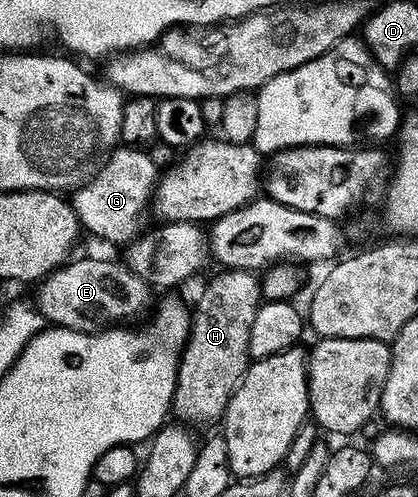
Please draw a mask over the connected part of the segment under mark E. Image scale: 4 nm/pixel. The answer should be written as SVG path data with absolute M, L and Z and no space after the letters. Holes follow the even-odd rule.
M78 257L53 269L47 277L37 282L38 312L51 326L75 329L81 333L96 333L100 329L130 323L141 313L149 314L155 304L152 286L136 275L121 260L105 261L102 257ZM126 321L126 322L121 322Z

